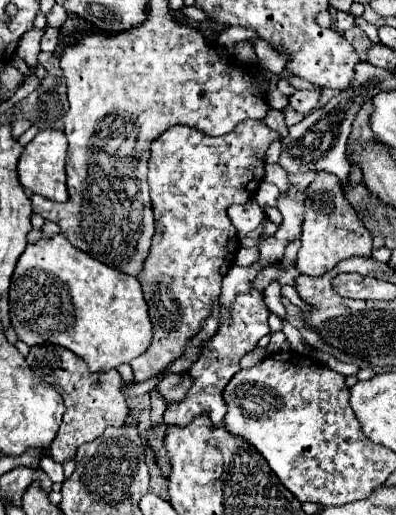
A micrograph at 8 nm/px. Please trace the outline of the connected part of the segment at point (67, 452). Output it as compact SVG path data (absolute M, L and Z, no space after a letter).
M50 343L32 347L26 361L28 365L32 365L32 371L40 381L56 387L64 397L64 405L66 405L64 421L62 427L58 429L54 443L50 445L50 457L54 461L64 463L68 459L74 459L76 449L100 437L108 425L122 427L126 423L128 407L122 395L122 377L116 369L104 373L90 373L86 369L86 363L78 355L74 355L72 351L60 345L50 345Z

